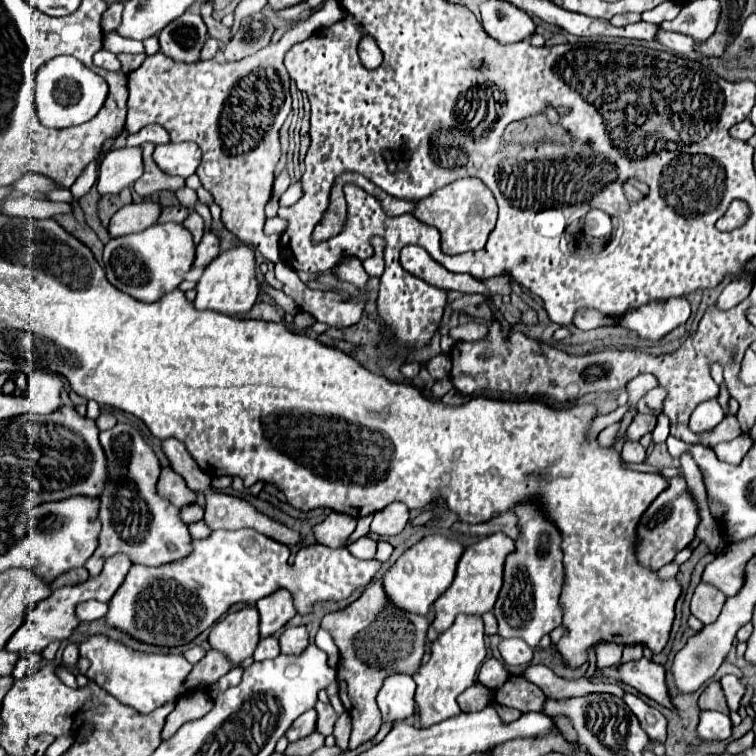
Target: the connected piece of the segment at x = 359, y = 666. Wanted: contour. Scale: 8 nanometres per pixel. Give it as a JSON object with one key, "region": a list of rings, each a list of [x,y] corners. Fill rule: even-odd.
{"region":[[[376,580],[356,602],[340,612],[326,614],[320,628],[330,632],[334,644],[340,650],[338,696],[352,718],[348,749],[353,750],[359,747],[359,742],[372,740],[380,730],[380,710],[376,706],[376,694],[380,692],[384,680],[394,674],[414,674],[420,668],[430,624],[426,616],[396,610],[396,606],[392,606],[384,598],[382,582]]]}

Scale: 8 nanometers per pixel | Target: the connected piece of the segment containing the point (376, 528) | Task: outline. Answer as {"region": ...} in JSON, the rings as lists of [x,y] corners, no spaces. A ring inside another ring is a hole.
{"region":[[[392,502],[384,510],[374,514],[370,532],[380,536],[396,536],[410,522],[410,510],[402,502]]]}

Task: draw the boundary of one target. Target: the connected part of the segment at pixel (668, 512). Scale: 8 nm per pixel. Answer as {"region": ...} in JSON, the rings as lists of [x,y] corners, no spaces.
{"region":[[[676,476],[670,480],[670,486],[648,506],[642,514],[642,520],[636,526],[636,560],[640,566],[648,570],[660,570],[664,564],[672,562],[672,558],[690,544],[694,538],[694,530],[698,526],[698,508],[692,500],[684,476]]]}

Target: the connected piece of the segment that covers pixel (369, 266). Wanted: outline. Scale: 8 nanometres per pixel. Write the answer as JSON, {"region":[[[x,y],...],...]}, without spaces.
{"region":[[[378,236],[371,239],[374,248],[374,256],[366,258],[362,264],[364,264],[364,270],[368,276],[382,276],[384,272],[384,240]]]}

